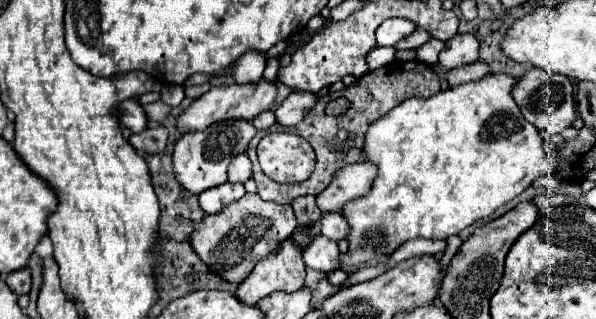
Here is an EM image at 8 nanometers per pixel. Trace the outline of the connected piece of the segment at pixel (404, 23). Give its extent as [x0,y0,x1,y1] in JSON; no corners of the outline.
[377,17,415,47]

